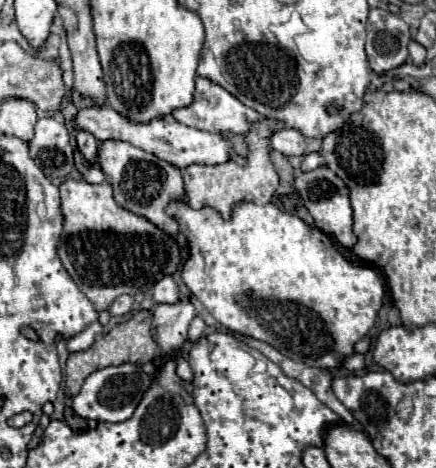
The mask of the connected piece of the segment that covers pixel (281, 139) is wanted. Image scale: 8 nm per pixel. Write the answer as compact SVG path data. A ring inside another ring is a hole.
M282 128L282 130L276 130L272 136L270 136L270 146L278 152L282 152L284 156L300 156L304 154L304 136L298 132L298 130L290 130L290 128Z

